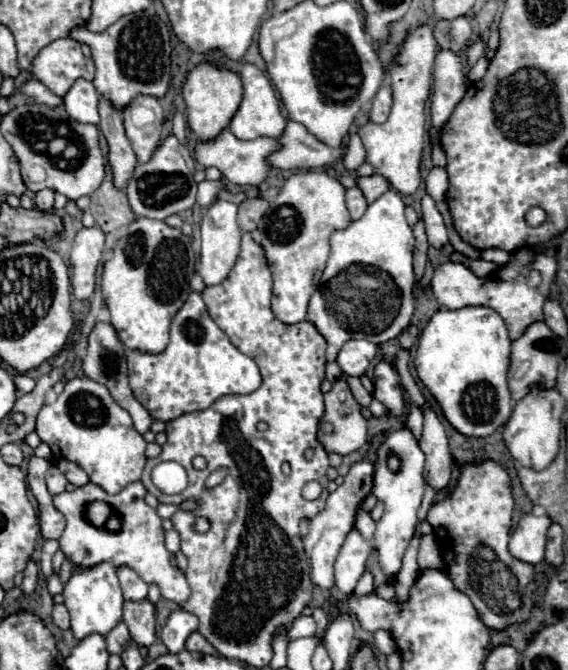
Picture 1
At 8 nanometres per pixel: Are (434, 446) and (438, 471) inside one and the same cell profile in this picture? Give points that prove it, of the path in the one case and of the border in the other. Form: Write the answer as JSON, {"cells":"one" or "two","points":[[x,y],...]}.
{"cells":"one","points":[[436,459]]}

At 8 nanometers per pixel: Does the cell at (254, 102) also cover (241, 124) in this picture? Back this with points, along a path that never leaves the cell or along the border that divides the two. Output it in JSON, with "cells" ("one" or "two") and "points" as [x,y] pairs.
{"cells":"one","points":[[248,117]]}

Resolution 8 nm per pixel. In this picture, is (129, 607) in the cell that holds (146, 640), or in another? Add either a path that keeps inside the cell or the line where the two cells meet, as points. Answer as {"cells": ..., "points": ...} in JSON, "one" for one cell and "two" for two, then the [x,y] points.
{"cells":"one","points":[[133,624]]}

